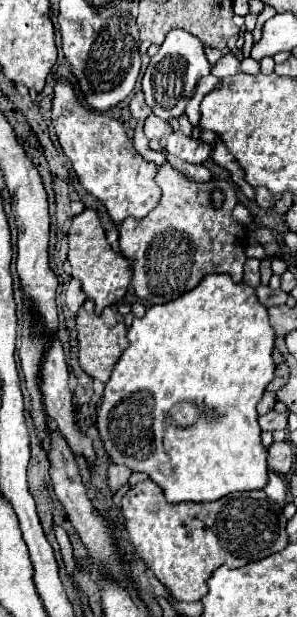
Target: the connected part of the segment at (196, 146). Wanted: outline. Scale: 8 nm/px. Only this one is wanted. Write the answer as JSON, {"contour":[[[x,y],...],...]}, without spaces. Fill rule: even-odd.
{"contour":[[[171,132],[171,134],[163,136],[161,144],[169,154],[175,154],[181,160],[191,162],[191,164],[205,162],[213,150],[211,144],[197,140],[197,138],[191,138],[191,136],[185,136],[183,132]]]}

